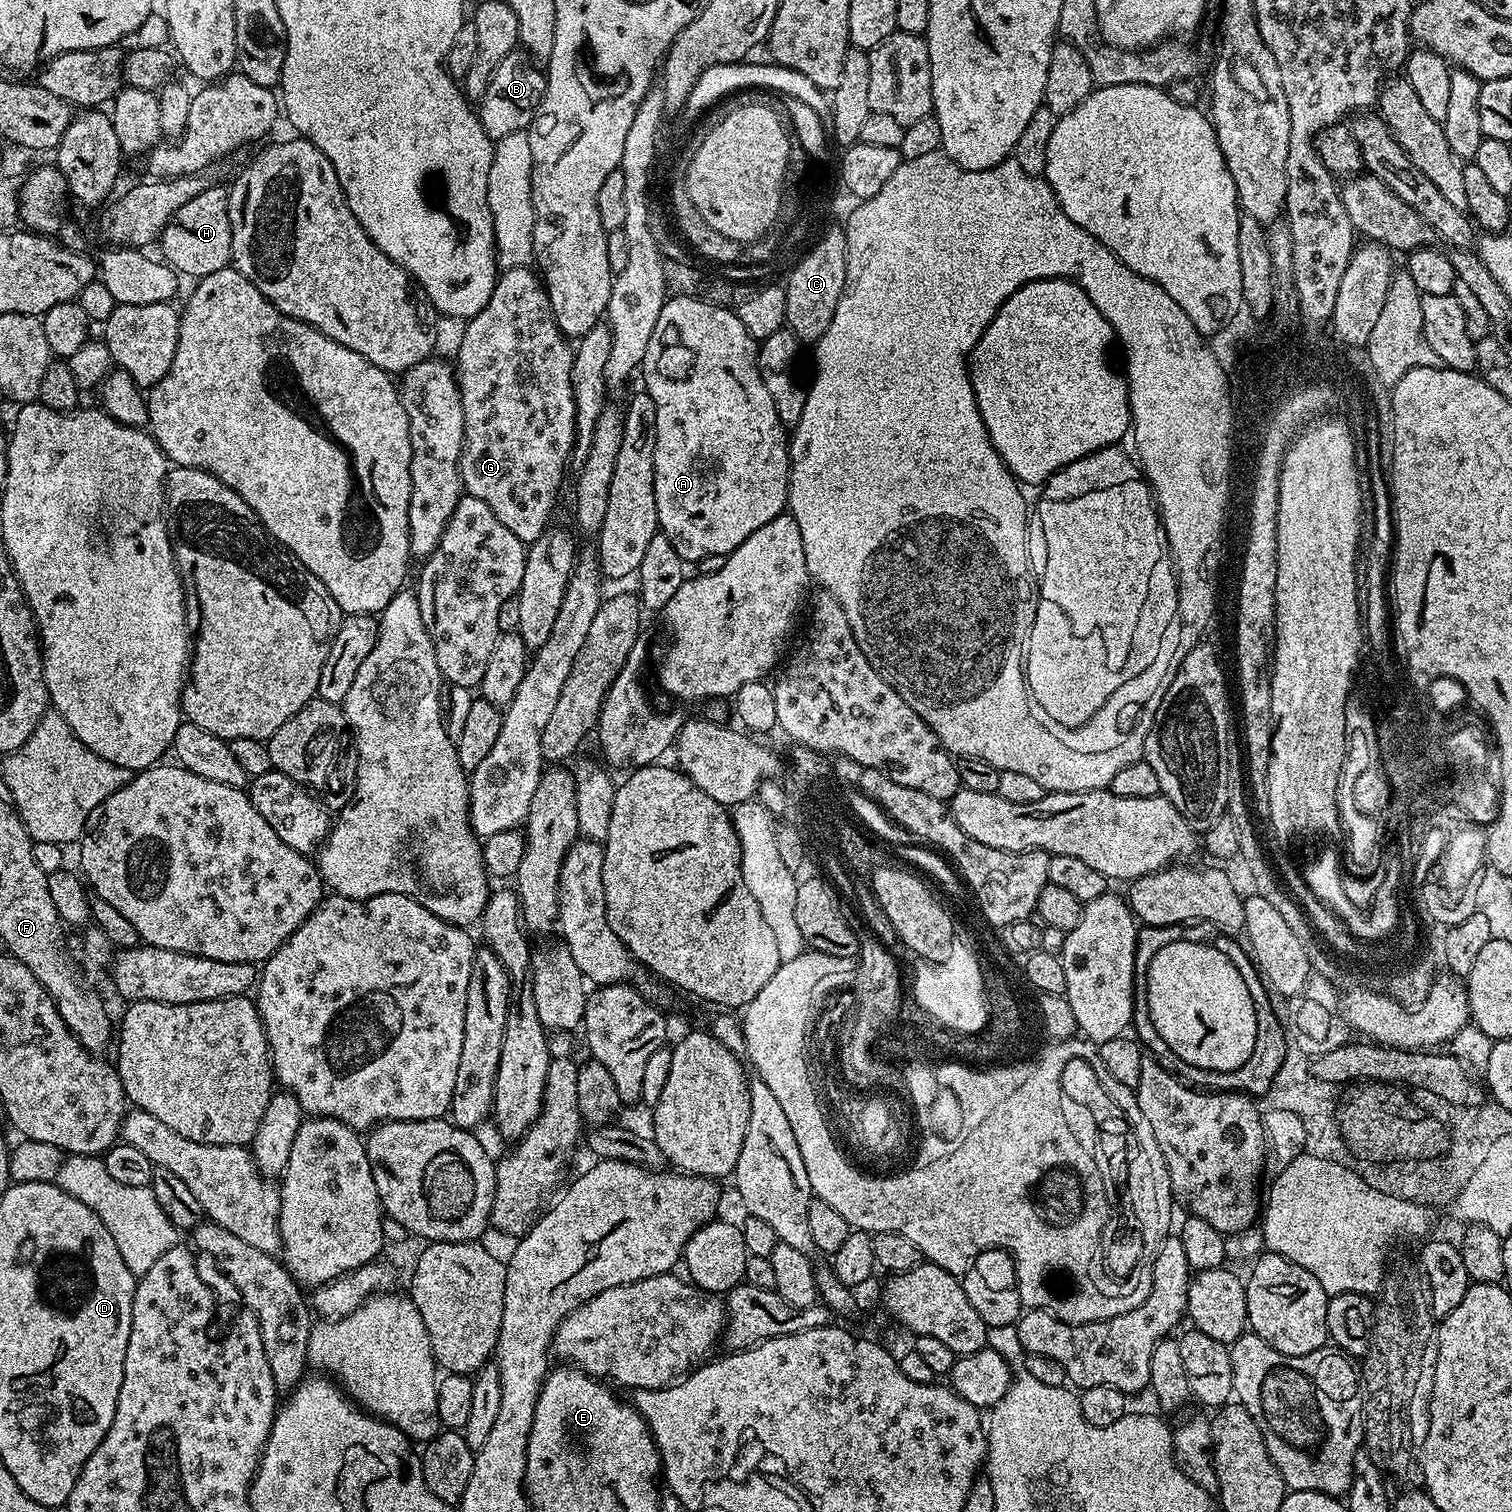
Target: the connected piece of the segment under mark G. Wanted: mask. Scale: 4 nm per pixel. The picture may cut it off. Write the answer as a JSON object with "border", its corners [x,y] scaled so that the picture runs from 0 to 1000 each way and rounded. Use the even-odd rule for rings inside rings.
{"border":[[[351,177],[335,177],[331,179],[328,184],[328,188],[324,194],[324,200],[313,210],[312,210],[308,216],[308,223],[306,224],[305,231],[300,236],[300,245],[302,252],[304,256],[306,271],[307,272],[307,297],[304,301],[304,319],[306,325],[313,329],[319,329],[324,337],[327,337],[327,343],[340,353],[347,361],[362,351],[362,343],[368,336],[368,330],[370,328],[370,322],[373,320],[373,312],[378,304],[378,296],[381,292],[381,272],[380,271],[380,258],[377,255],[377,245],[378,244],[379,228],[376,223],[370,220],[369,213],[364,205],[364,197],[360,190],[359,185]]]}

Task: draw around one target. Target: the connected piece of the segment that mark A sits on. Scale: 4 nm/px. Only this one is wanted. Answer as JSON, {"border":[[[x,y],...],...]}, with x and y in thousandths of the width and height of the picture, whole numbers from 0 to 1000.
{"border":[[[453,196],[440,198],[438,208],[435,208],[435,216],[433,216],[433,221],[430,221],[430,229],[427,229],[425,241],[425,257],[430,261],[430,263],[433,263],[433,271],[435,271],[433,290],[433,335],[435,335],[436,351],[454,372],[462,372],[464,369],[470,368],[481,368],[482,365],[485,364],[491,358],[493,358],[493,356],[496,356],[499,351],[507,348],[507,345],[515,343],[521,337],[522,288],[515,276],[515,271],[512,271],[512,263],[509,263],[509,258],[507,258],[504,253],[504,247],[500,239],[501,232],[501,226],[497,224],[493,216],[491,216],[485,204],[476,204]]]}

